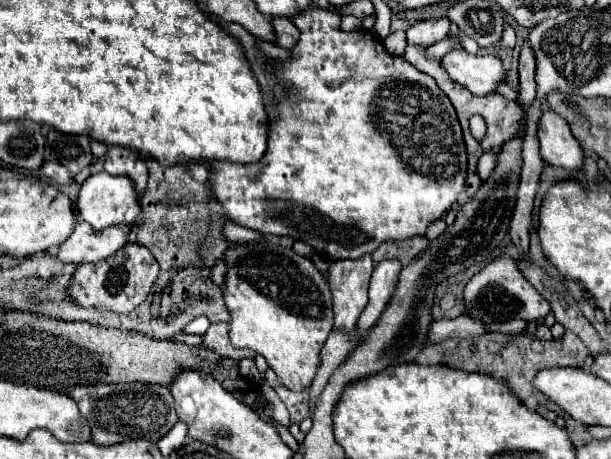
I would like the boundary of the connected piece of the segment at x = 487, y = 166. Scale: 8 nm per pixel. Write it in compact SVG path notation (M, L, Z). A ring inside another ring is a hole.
M487 151L478 161L477 172L483 179L487 179L491 175L491 171L495 171L495 165L497 165L497 153Z

